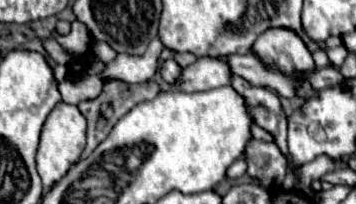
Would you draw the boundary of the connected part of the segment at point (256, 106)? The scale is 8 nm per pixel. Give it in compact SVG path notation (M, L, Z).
M231 78L231 86L249 100L255 124L271 132L275 144L283 150L283 154L287 154L287 118L279 96L269 92L267 88L249 84L245 78Z

